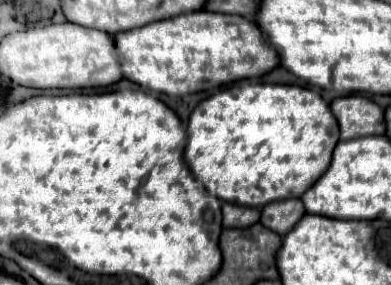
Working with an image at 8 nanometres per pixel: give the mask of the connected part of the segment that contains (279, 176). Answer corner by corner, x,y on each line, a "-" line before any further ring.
241,83
217,91
195,107
187,131
185,161
191,173
221,201
249,207
265,207
273,201
301,197
301,193
325,173
329,153
333,153
333,145
339,141
337,119
319,93
299,85
273,83

